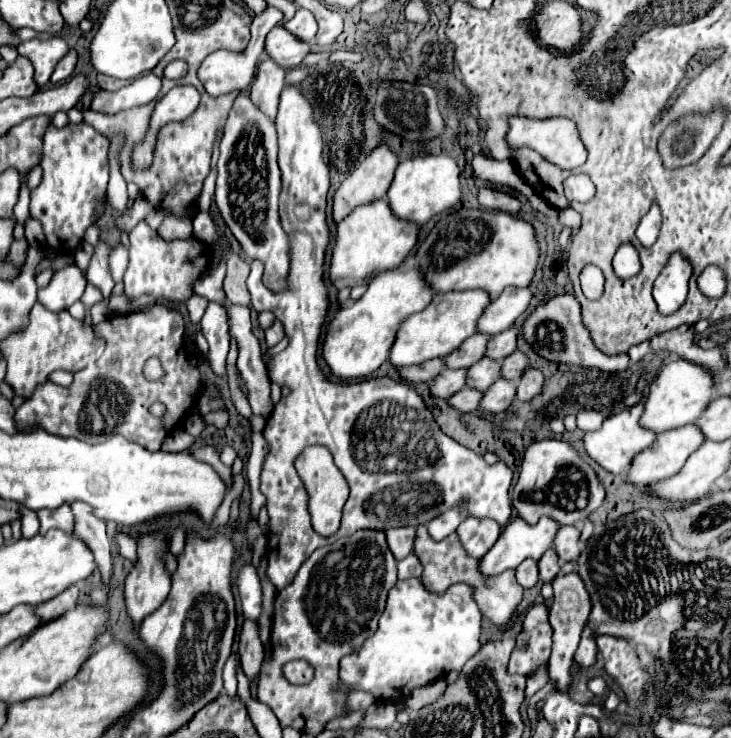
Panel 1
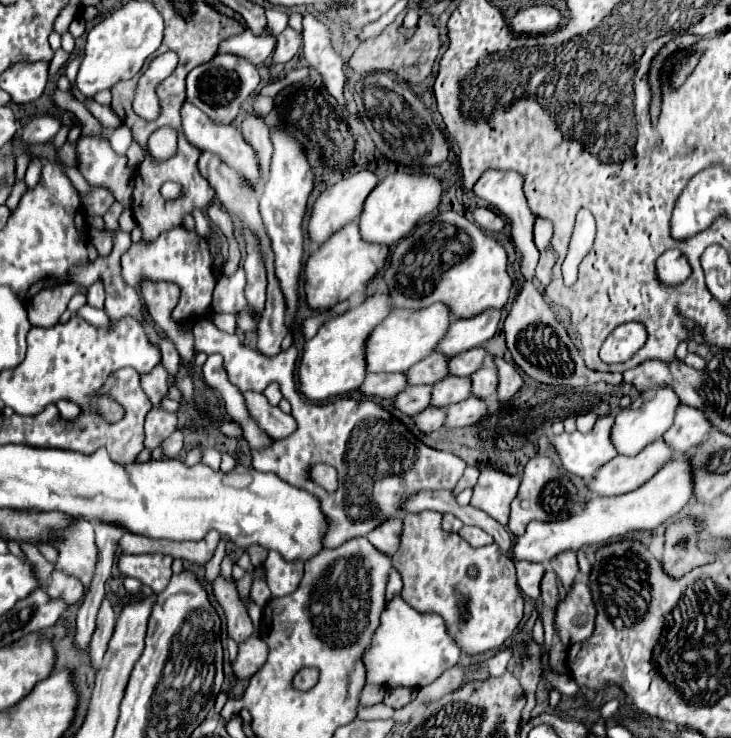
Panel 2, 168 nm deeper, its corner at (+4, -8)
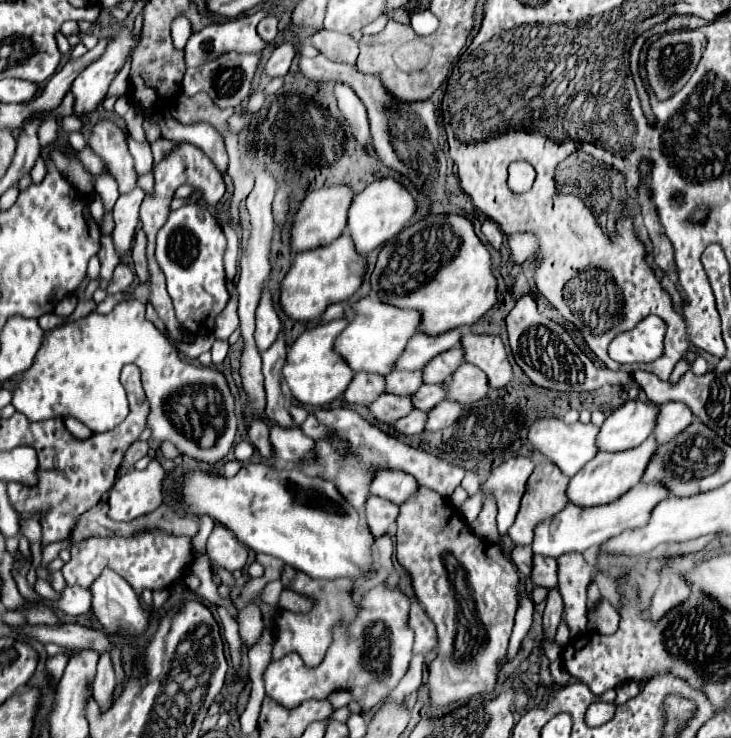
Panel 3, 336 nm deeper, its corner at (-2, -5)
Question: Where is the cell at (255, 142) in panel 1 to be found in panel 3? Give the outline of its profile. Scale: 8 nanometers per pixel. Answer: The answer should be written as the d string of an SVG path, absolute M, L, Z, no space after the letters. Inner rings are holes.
M264 289L260 305L256 309L256 333L254 333L260 353L266 351L278 339L280 329L282 329L282 325L280 325L276 311L274 311L270 293L268 293L268 289Z

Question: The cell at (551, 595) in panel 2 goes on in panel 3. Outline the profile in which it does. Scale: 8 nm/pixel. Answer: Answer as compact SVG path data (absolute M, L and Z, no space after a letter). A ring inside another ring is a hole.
M550 589L548 593L548 603L546 603L546 609L544 609L544 635L550 643L554 643L554 635L556 635L556 629L560 625L560 619L562 619L562 597L558 595L556 589Z

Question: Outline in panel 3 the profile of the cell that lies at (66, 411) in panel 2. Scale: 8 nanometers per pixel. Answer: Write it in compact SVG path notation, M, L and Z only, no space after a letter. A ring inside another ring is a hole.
M66 419L64 421L66 423L66 429L76 437L76 439L88 439L90 435L92 435L92 431L86 427L86 425L82 425L80 421L76 421L76 419Z

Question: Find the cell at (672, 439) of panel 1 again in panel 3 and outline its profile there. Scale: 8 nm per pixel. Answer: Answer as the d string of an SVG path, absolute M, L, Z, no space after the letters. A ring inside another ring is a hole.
M648 437L640 447L620 451L620 453L598 453L592 461L588 461L568 483L566 487L566 497L572 505L578 507L596 507L596 505L606 505L622 497L626 491L630 491L642 477L650 457L654 455L658 443L654 437Z

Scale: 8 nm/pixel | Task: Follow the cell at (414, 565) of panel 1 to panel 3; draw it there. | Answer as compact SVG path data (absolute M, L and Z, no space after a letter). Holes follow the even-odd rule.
M378 585L362 595L360 611L356 619L346 625L334 625L334 635L326 657L318 667L306 667L298 653L288 653L278 661L270 661L264 671L266 697L274 699L282 707L298 707L308 699L324 699L330 691L342 689L368 713L376 707L404 677L412 659L414 633L408 627L410 599L394 585Z

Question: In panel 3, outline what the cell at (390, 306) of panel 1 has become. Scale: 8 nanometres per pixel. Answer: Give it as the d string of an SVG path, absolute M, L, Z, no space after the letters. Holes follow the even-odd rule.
M336 319L328 325L318 325L314 329L304 331L292 345L290 351L286 353L286 363L282 367L282 379L288 387L290 397L308 409L316 409L322 405L328 405L332 399L342 395L346 387L350 385L354 371L344 363L342 357L338 357L332 349L336 335L346 327L346 319Z

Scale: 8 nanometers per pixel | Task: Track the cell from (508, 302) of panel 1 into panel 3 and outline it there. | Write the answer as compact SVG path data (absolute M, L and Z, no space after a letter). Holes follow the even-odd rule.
M460 329L442 333L438 337L416 333L410 339L410 345L406 345L406 353L402 353L402 357L398 357L398 361L394 363L394 371L422 369L432 357L436 357L438 353L442 353L446 349L458 347L458 345L460 345Z

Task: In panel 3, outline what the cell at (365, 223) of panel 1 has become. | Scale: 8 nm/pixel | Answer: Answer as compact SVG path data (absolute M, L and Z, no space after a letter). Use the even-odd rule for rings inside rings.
M342 233L330 245L302 251L294 257L288 273L280 281L280 307L292 321L318 321L332 303L346 303L362 285L366 259L354 251L348 233Z

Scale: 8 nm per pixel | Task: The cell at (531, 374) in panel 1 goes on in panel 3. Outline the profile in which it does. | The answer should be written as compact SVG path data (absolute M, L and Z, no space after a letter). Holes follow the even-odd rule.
M466 331L462 333L460 347L464 351L464 361L480 367L486 373L490 387L500 389L508 385L512 379L512 367L498 335L474 335Z

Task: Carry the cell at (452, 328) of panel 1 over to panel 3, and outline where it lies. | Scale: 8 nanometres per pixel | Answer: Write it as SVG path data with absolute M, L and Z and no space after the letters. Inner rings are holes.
M362 297L350 305L348 319L350 321L348 321L346 329L336 337L334 351L338 355L342 355L342 359L354 371L386 375L392 371L392 363L404 351L408 339L418 333L420 313L392 307L392 305L382 303L374 297Z

